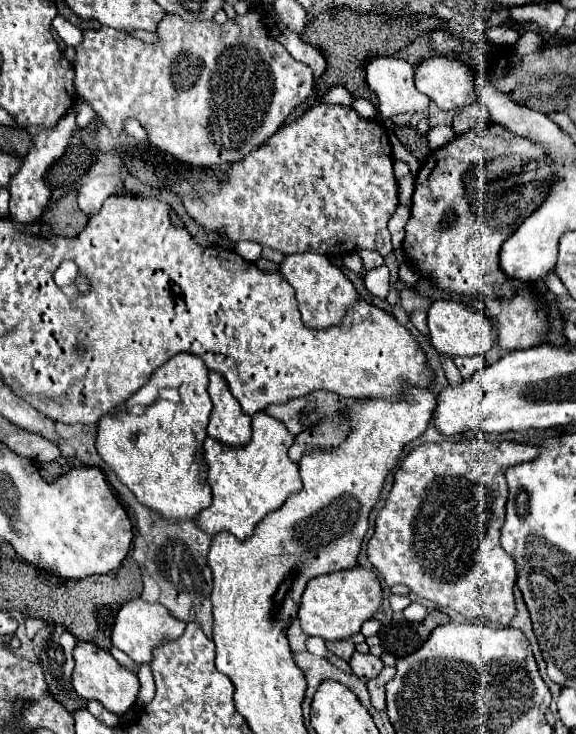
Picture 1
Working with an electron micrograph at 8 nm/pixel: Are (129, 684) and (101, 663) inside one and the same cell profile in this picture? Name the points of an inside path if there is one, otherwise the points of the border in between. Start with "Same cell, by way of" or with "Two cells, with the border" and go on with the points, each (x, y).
Same cell, by way of (113, 678)

